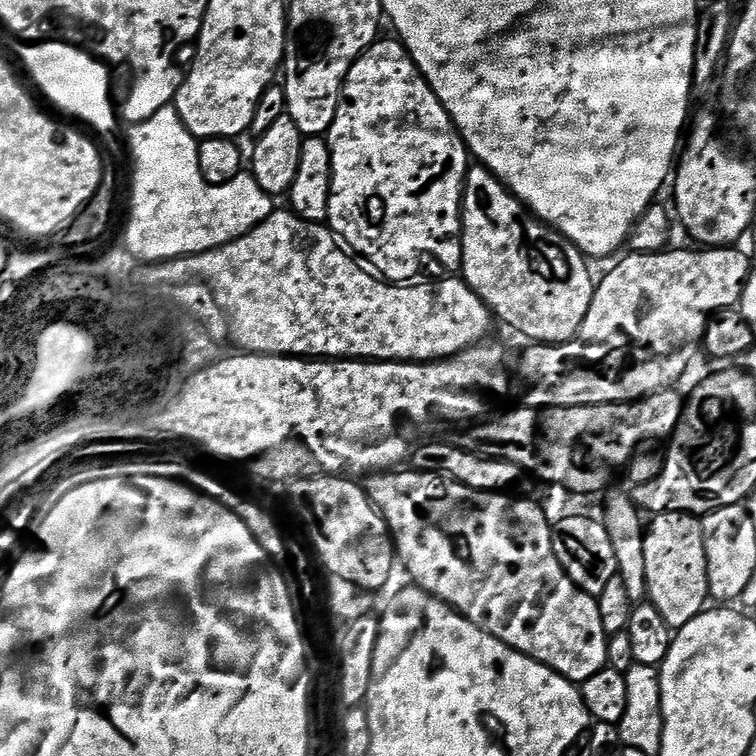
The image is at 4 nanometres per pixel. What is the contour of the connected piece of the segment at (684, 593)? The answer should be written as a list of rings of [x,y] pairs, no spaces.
[[[661,512],[651,520],[644,533],[647,599],[675,630],[705,611],[710,600],[704,525],[691,512]]]

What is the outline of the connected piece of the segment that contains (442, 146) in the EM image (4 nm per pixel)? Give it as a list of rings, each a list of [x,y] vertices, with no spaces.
[[[396,38],[384,39],[377,39],[376,43],[371,44],[350,66],[348,77],[344,80],[344,88],[340,92],[340,105],[334,114],[334,122],[326,133],[328,149],[332,155],[332,185],[326,224],[361,261],[371,265],[375,275],[389,282],[412,282],[419,277],[416,275],[420,272],[420,263],[423,262],[424,256],[433,256],[444,268],[456,270],[461,267],[463,262],[461,201],[464,198],[465,180],[470,167],[470,153],[468,147],[464,145],[464,139],[456,131],[456,125],[453,124],[450,114],[442,106],[442,102],[438,102],[438,94],[430,90],[426,78],[418,70],[418,66],[412,61],[404,45]]]

